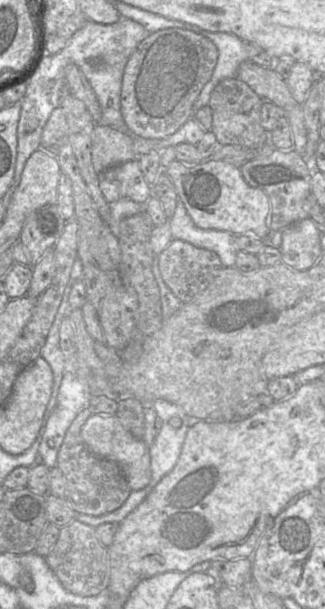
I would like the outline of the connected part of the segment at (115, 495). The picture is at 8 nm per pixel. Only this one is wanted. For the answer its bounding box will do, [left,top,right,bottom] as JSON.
[57,409,131,516]

